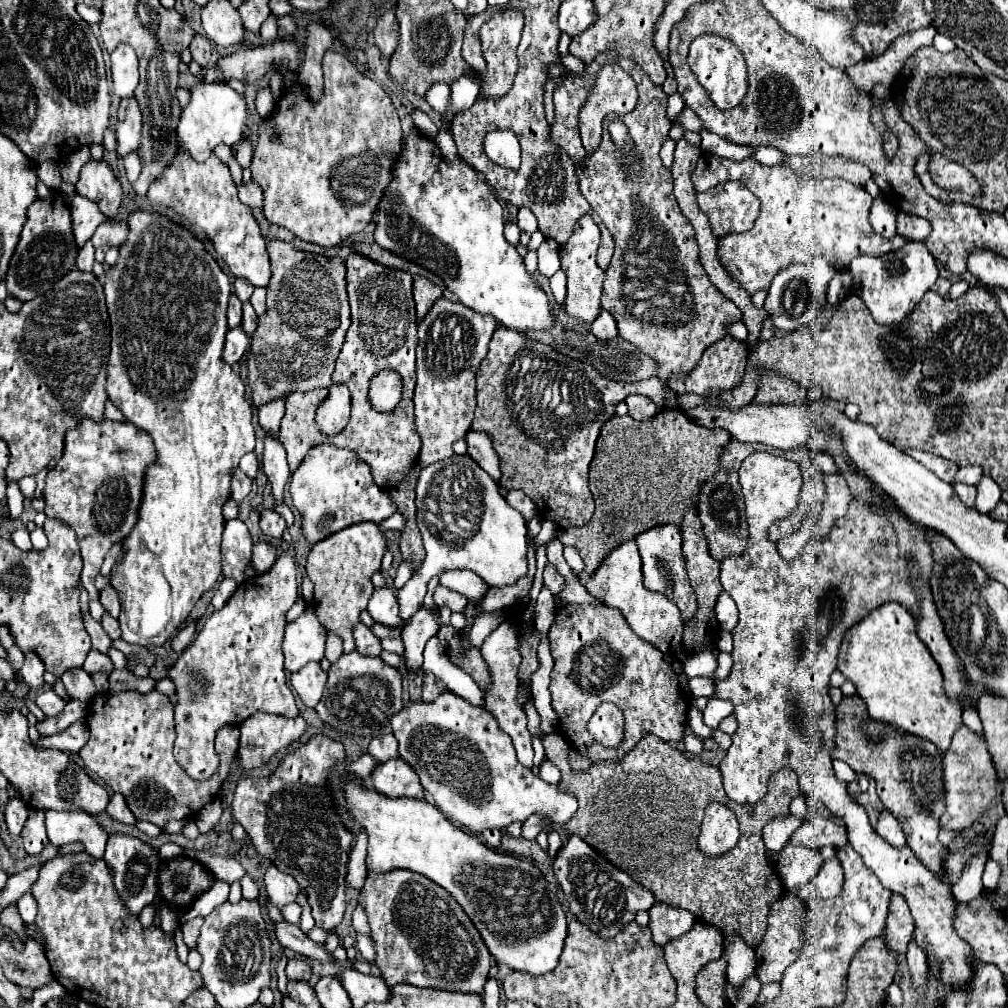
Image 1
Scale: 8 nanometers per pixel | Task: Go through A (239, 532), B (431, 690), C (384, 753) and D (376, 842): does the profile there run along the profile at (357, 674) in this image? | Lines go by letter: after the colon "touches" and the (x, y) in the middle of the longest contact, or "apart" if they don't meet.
A: apart
B: apart
C: touches (380, 734)
D: apart

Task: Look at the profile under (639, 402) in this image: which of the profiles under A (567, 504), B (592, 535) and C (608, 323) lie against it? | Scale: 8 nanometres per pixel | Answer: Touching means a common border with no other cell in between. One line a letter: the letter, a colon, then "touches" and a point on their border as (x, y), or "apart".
A: touches (646, 395)
B: touches (642, 420)
C: apart

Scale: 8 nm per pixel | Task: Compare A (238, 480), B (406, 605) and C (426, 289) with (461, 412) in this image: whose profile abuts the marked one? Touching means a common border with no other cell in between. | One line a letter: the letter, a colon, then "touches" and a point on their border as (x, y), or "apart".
A: apart
B: touches (437, 461)
C: touches (430, 308)

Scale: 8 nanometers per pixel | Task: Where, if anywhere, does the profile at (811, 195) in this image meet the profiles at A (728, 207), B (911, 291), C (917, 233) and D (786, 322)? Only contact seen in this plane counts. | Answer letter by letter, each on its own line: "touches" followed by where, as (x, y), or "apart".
A: touches (750, 191)
B: touches (875, 255)
C: touches (902, 236)
D: touches (802, 264)

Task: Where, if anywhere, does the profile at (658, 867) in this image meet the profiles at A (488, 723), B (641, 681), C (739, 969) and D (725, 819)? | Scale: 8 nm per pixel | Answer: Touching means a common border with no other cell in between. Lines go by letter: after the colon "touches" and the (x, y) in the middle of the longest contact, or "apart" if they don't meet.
A: touches (573, 796)
B: touches (634, 747)
C: touches (742, 939)
D: touches (703, 819)

